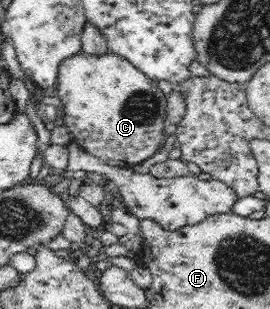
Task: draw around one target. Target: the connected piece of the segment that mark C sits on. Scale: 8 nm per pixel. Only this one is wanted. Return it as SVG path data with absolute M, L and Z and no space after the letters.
M110 51L102 53L102 55L92 55L90 53L76 53L72 57L67 57L60 62L57 73L57 83L51 93L57 95L62 100L62 121L68 132L73 137L72 141L76 142L80 148L94 155L98 160L111 166L120 166L128 168L134 164L140 164L144 160L152 158L157 153L157 148L162 143L162 129L165 127L164 119L166 119L166 97L167 95L160 90L158 84L150 79L146 74L142 73L137 67L134 67L125 57L111 53Z

